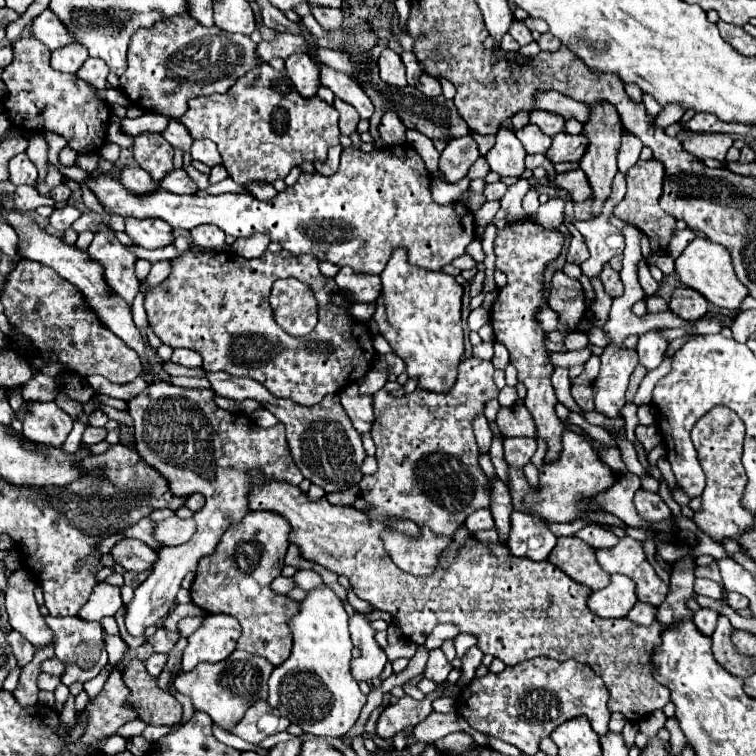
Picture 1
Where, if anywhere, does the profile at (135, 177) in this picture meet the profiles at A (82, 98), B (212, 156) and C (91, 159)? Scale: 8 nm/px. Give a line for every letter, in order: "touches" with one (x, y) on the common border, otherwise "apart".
A: apart
B: apart
C: apart

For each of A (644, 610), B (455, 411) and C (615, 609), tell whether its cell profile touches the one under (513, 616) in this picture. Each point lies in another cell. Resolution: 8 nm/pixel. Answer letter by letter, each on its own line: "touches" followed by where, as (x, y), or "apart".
A: touches (638, 623)
B: touches (405, 535)
C: touches (598, 615)

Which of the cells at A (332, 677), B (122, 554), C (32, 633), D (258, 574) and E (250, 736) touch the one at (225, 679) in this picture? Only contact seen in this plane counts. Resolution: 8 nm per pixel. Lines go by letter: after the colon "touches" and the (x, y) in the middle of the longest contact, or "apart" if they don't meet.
A: touches (266, 683)
B: apart
C: apart
D: touches (257, 655)
E: touches (246, 711)

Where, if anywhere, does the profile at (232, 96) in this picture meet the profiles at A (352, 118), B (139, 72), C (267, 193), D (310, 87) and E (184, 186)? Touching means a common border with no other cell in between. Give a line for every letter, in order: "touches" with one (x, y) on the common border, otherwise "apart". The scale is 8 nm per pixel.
A: touches (338, 118)
B: touches (218, 93)
C: touches (258, 181)
D: touches (295, 88)
E: apart

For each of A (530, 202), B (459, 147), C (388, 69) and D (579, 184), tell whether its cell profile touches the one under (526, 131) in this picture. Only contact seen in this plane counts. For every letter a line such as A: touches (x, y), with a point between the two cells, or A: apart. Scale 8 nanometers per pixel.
A: apart
B: apart
C: apart
D: apart

